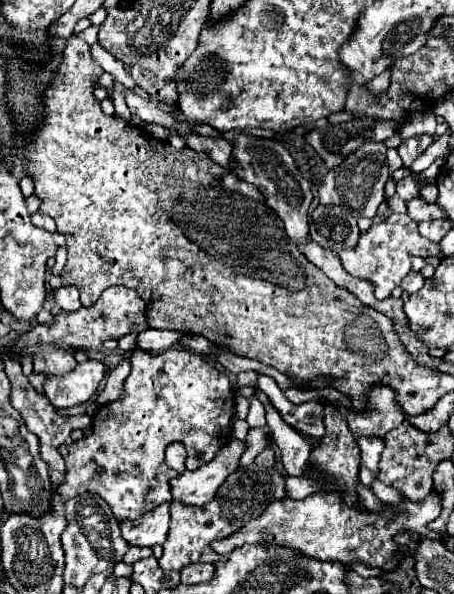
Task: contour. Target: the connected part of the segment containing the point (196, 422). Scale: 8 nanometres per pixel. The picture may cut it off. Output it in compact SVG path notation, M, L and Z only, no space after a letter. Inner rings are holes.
M135 350L133 356L131 356L131 374L127 376L127 380L125 380L125 384L123 384L123 394L121 394L121 398L115 400L115 402L111 402L111 404L107 404L107 406L101 406L101 408L95 412L95 416L93 416L93 426L91 426L91 428L93 428L91 436L85 436L85 438L73 442L71 446L65 446L65 444L59 446L59 452L61 452L63 460L65 460L65 478L63 478L63 482L57 486L57 494L61 496L63 502L67 502L67 500L71 500L71 498L75 498L75 496L79 496L79 494L95 492L95 494L99 494L99 496L111 506L111 510L113 510L113 514L115 514L117 520L125 520L125 518L135 520L135 518L139 518L143 512L147 512L147 510L151 510L151 508L155 508L155 506L173 500L170 492L170 481L171 478L175 478L179 472L167 468L165 462L163 462L163 450L167 448L167 444L171 444L171 442L175 442L175 440L183 442L185 448L187 448L185 466L187 466L187 470L197 470L199 466L211 462L211 460L215 458L215 454L217 454L225 444L231 442L231 422L233 422L233 414L235 414L233 388L231 388L229 378L217 368L215 356L205 356L205 354L197 354L197 352L189 352L189 350L165 350L165 352L159 352L159 354Z

